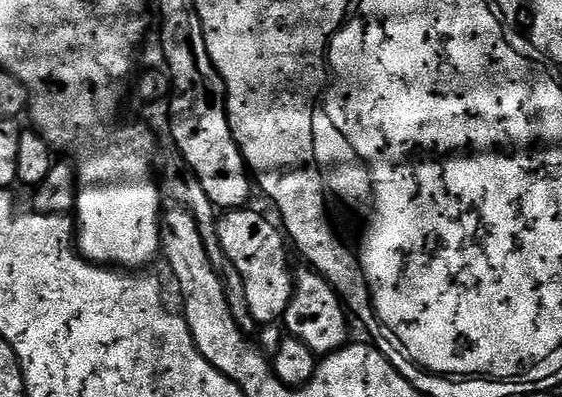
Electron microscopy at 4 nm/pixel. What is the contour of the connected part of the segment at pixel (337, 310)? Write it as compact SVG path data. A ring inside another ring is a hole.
M303 267L293 274L293 284L294 293L291 295L284 316L285 332L289 336L300 339L300 343L308 343L308 347L312 347L312 351L319 355L343 349L351 340L351 318L337 291L326 282L321 273L309 267Z

